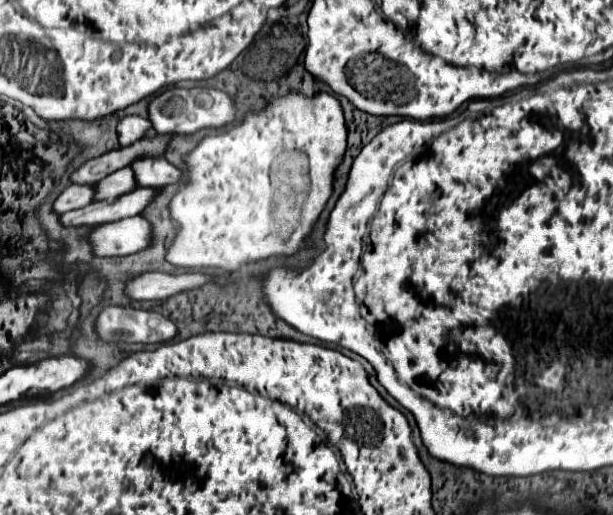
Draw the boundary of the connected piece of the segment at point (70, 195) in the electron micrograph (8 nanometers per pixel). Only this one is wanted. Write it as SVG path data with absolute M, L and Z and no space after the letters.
M71 184L63 190L63 194L55 200L53 208L57 214L65 214L67 210L75 210L75 208L81 208L81 206L87 206L95 200L95 194L93 194L93 186L89 184Z

